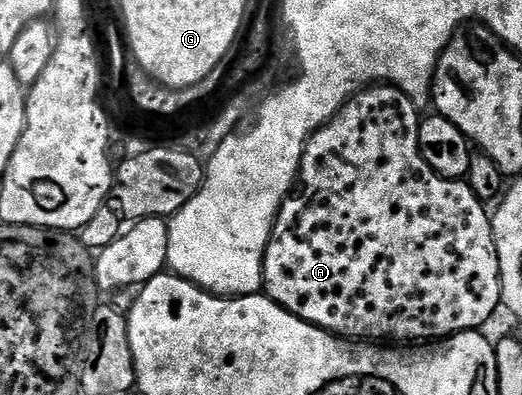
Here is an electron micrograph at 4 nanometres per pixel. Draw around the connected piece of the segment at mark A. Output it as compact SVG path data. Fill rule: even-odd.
M375 84L369 88L363 88L353 95L343 106L316 131L312 137L306 141L306 147L302 149L302 159L298 169L298 180L292 193L282 201L282 207L278 210L278 217L274 220L274 227L270 233L270 239L264 252L262 261L262 284L264 293L269 301L276 303L287 310L291 316L304 320L307 324L318 326L325 333L337 334L342 340L375 340L379 338L382 344L422 344L425 338L429 340L448 340L454 334L464 334L467 332L478 332L483 329L482 325L493 316L502 306L502 281L500 280L500 264L496 256L496 244L494 243L494 223L487 207L472 192L469 181L455 180L453 178L441 178L441 176L429 166L424 160L424 156L418 147L418 124L420 113L416 107L415 99L405 94L403 90L398 90L395 86L389 84Z

